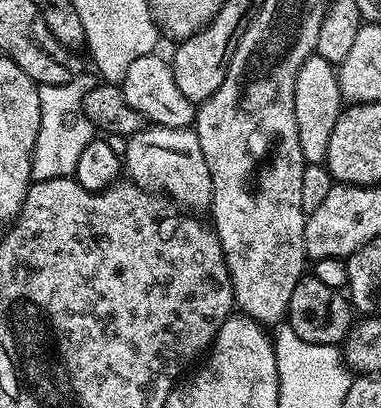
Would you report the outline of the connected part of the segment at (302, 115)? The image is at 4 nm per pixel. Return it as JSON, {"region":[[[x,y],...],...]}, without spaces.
{"region":[[[312,53],[305,59],[305,63],[301,63],[297,71],[297,83],[293,87],[293,111],[297,115],[297,140],[301,143],[301,155],[306,164],[321,165],[326,162],[329,139],[333,136],[333,127],[337,127],[337,119],[344,108],[345,102],[343,92],[339,90],[336,66],[319,53]]]}

